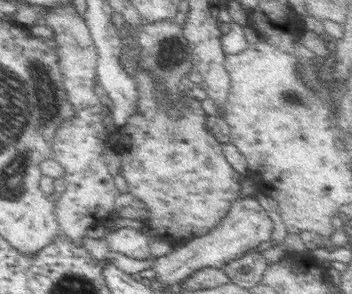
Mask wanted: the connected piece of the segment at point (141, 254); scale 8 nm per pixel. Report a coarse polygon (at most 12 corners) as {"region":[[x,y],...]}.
{"region":[[122,227],[105,235],[110,251],[135,260],[152,258],[149,237]]}

